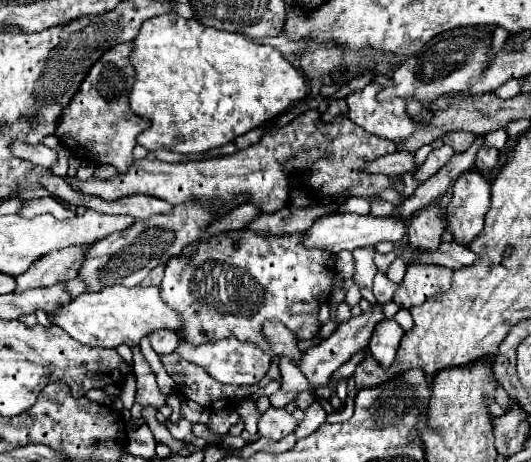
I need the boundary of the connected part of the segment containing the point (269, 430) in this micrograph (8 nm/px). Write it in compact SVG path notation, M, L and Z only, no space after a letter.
M270 407L258 422L258 434L271 440L281 440L287 434L295 432L299 422L291 416L284 408Z

